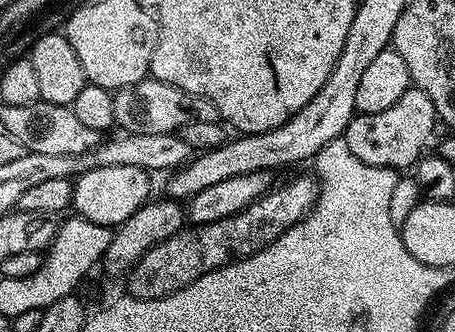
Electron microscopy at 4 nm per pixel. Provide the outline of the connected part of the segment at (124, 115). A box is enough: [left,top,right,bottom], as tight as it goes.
[113,78,220,134]

